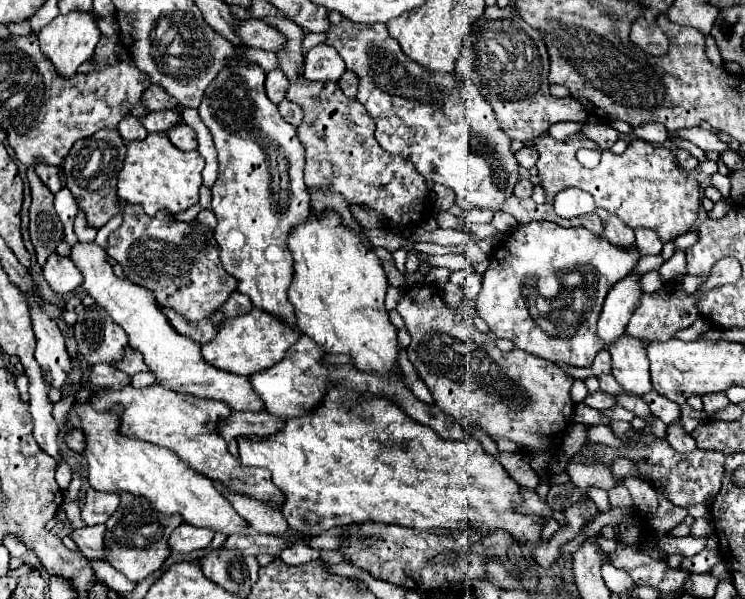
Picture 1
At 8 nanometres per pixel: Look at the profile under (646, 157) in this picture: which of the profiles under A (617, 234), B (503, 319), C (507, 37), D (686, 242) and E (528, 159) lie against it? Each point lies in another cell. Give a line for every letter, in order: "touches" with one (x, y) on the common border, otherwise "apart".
A: touches (617, 216)
B: touches (555, 223)
C: touches (540, 137)
D: touches (683, 233)
E: touches (538, 154)

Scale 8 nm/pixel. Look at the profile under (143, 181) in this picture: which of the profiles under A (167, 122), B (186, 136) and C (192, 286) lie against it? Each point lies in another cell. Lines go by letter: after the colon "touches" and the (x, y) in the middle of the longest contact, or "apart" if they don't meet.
A: touches (157, 132)
B: touches (177, 147)
C: touches (147, 213)

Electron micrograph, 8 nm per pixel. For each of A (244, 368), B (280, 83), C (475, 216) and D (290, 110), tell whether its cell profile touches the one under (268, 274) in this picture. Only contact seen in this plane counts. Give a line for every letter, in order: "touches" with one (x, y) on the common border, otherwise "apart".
A: touches (275, 316)
B: touches (266, 93)
C: apart
D: touches (284, 119)

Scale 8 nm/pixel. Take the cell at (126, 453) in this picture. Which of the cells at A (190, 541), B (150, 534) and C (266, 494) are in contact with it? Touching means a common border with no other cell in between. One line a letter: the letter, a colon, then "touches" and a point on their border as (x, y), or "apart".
A: touches (199, 526)
B: touches (153, 504)
C: touches (147, 441)

